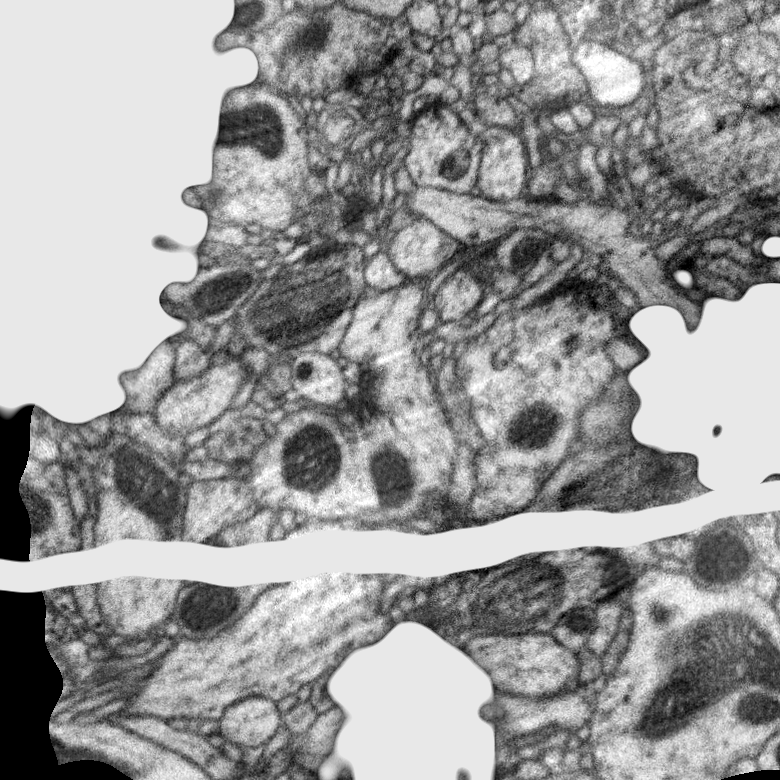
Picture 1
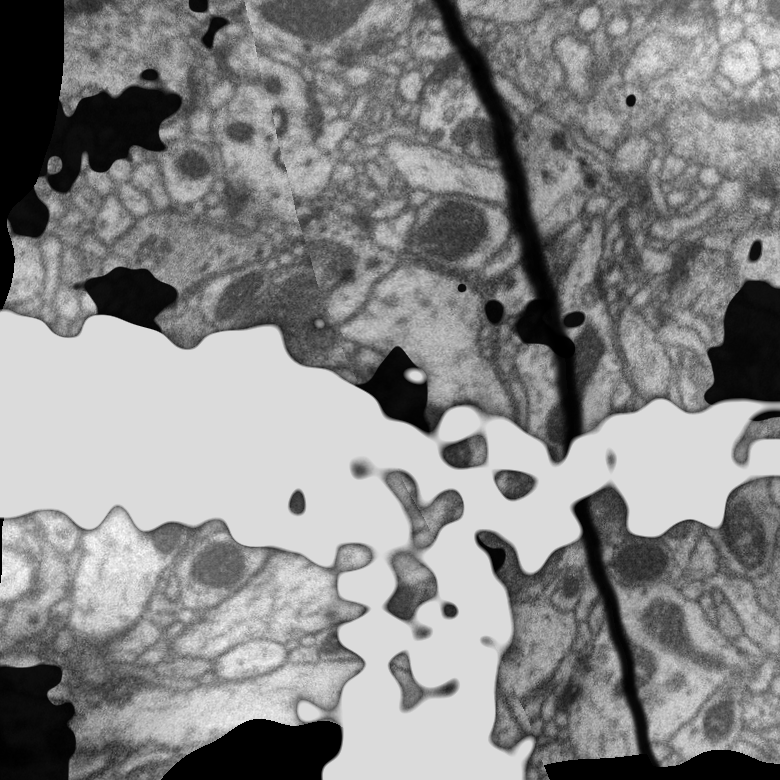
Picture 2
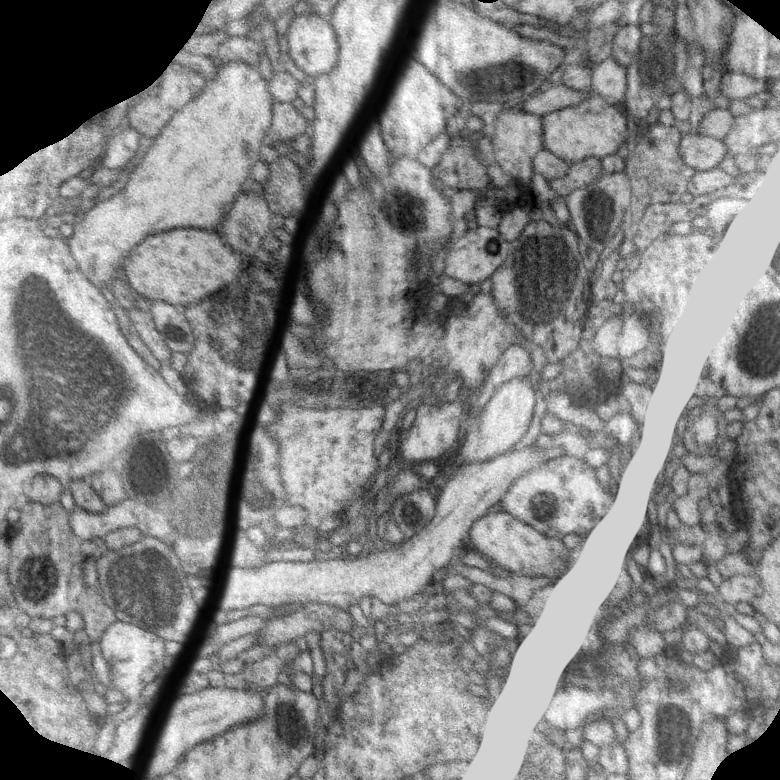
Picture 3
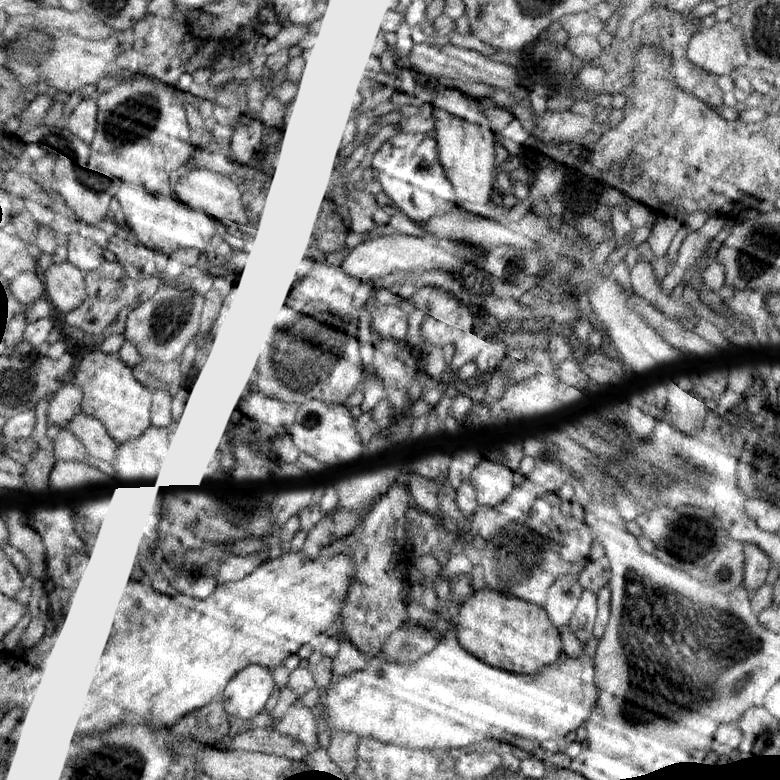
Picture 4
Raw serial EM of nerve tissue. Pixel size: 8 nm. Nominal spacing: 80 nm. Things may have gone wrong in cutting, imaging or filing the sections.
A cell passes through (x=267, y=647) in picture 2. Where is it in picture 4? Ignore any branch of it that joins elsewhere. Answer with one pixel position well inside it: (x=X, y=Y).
(x=251, y=690)

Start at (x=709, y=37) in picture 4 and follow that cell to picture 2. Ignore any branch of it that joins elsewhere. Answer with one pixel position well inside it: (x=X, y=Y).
(x=741, y=62)

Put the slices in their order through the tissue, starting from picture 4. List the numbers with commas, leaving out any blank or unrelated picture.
4, 3, 1, 2

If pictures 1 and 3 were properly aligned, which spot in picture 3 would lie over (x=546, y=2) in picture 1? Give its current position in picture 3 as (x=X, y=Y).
(x=684, y=701)

